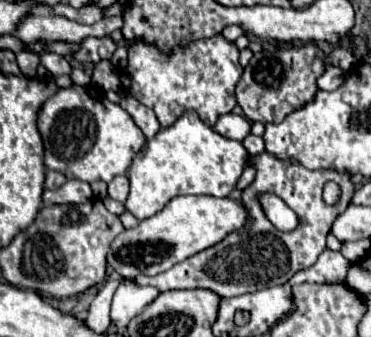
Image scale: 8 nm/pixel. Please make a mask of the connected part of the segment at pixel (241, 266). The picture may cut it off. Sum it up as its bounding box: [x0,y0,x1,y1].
[135,152,355,298]

